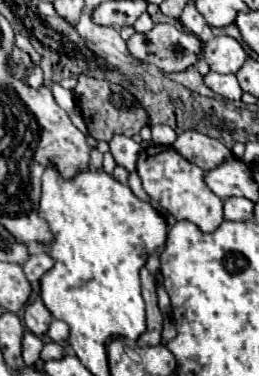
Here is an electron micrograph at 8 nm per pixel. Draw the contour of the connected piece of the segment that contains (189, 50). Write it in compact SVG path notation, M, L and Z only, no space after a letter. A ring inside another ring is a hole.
M158 23L148 33L134 33L126 41L126 47L134 59L154 65L164 73L186 71L196 65L202 51L202 43L196 35L168 23Z

